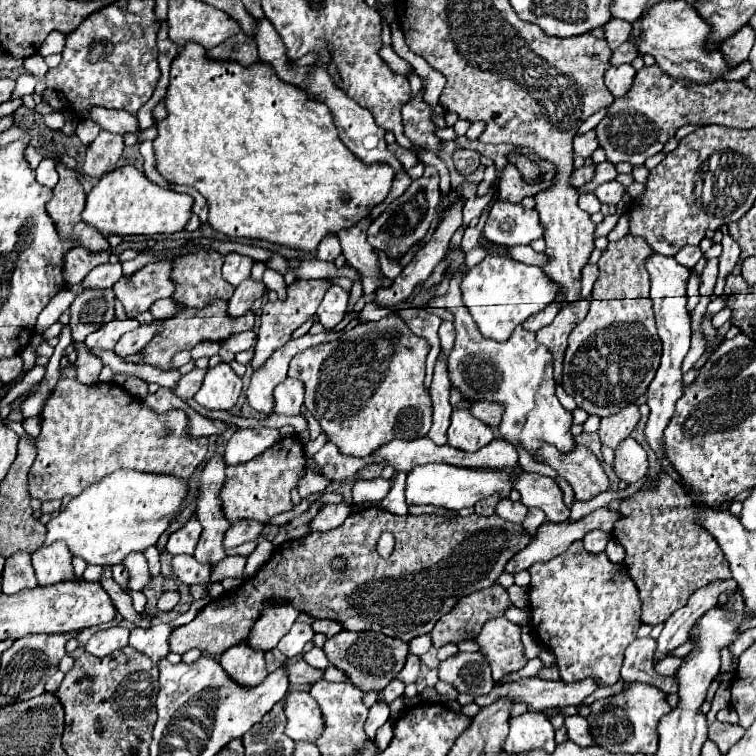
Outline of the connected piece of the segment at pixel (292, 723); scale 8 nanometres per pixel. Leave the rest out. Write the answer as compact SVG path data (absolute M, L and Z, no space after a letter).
M289 691L281 703L287 717L287 737L293 741L315 741L321 735L323 717L319 705L307 691Z

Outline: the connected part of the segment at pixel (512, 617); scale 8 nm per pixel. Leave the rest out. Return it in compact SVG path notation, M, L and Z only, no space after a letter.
M513 604L505 611L504 615L512 623L515 623L518 626L524 626L529 624L530 614L528 611L520 610L515 607Z

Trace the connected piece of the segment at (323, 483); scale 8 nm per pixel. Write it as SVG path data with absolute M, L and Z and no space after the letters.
M307 462L305 465L305 477L300 480L298 485L298 494L301 499L306 499L310 495L323 493L330 484L330 480L315 475Z

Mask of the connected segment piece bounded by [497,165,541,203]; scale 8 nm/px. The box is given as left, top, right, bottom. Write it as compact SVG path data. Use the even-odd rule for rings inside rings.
M507 165L499 183L499 201L507 201L507 203L521 203L523 197L531 195L535 189L541 189L539 185L529 185L523 181L523 177L519 175L515 165Z

